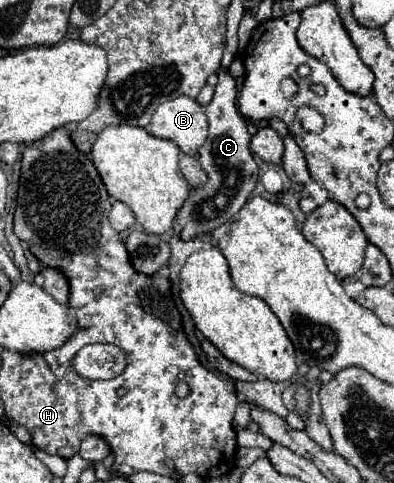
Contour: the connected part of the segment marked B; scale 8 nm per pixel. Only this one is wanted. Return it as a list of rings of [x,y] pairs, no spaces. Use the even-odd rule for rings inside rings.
[[[181,95],[161,103],[155,109],[147,129],[159,139],[169,139],[179,145],[183,153],[197,155],[199,147],[207,139],[205,109],[195,99]]]

